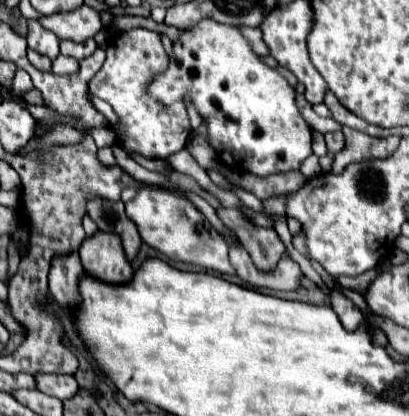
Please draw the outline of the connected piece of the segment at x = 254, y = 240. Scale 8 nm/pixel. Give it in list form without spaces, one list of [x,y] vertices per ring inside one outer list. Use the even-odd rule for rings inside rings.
[[[219,208],[217,216],[221,218],[221,222],[227,228],[231,228],[237,234],[241,244],[249,250],[257,268],[261,268],[261,270],[275,268],[275,264],[281,260],[281,256],[285,252],[285,246],[279,240],[275,230],[249,224],[243,218],[243,214],[239,210],[233,210],[233,208]]]

